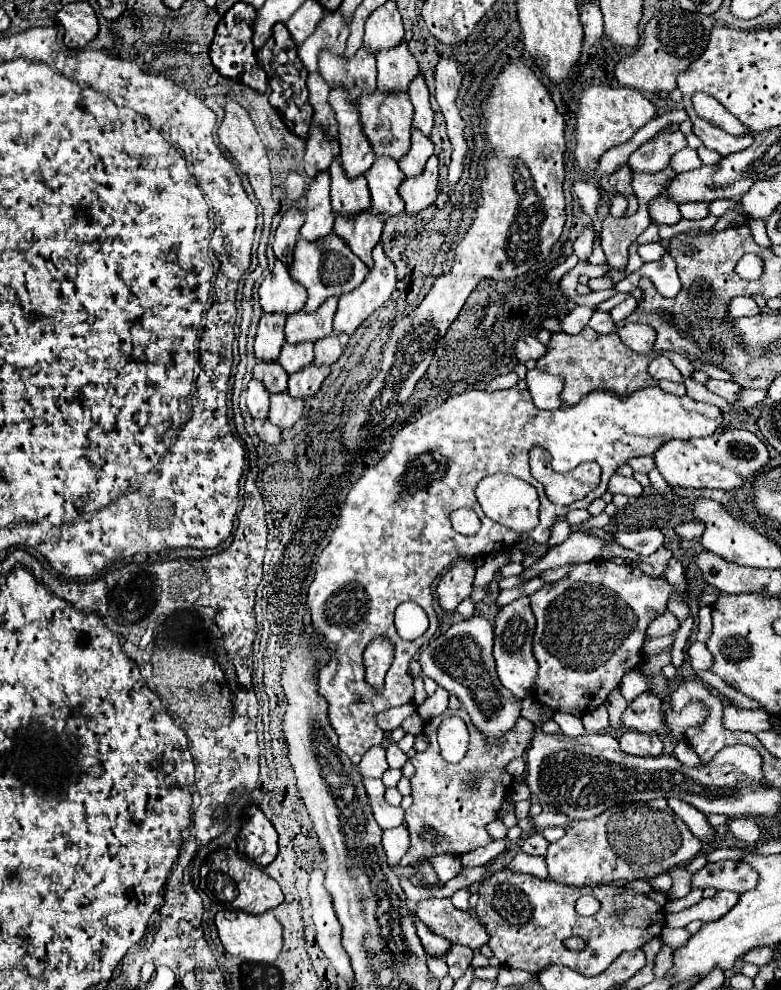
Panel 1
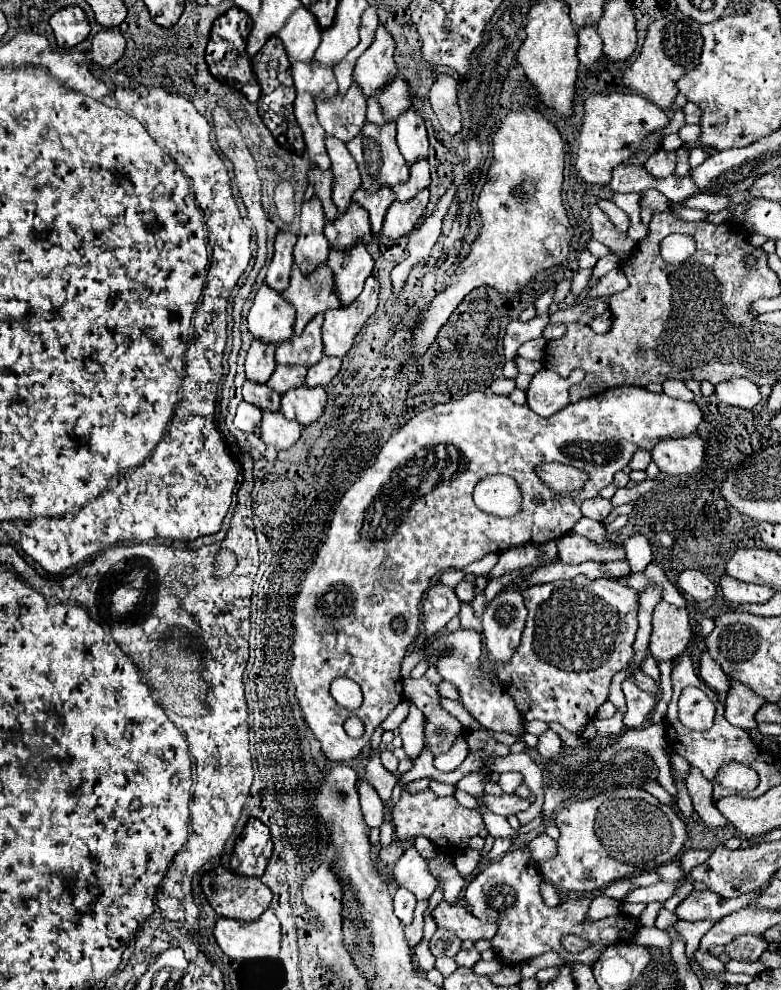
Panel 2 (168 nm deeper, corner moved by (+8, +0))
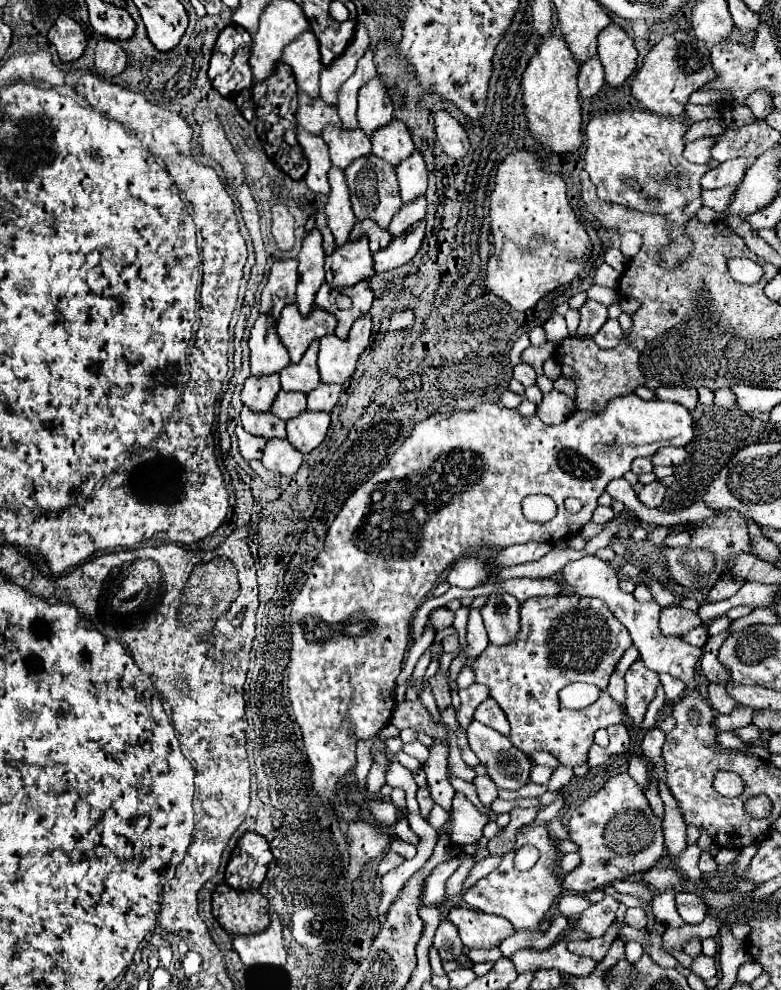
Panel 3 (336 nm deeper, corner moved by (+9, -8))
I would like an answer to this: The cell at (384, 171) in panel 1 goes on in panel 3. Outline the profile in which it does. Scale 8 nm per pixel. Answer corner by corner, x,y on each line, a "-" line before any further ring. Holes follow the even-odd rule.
358,221
354,227
352,227
352,233
350,237
360,237
360,235
366,235
370,239
370,249
372,253
384,249
390,241
392,241
392,235
382,229
380,225
376,225
376,221

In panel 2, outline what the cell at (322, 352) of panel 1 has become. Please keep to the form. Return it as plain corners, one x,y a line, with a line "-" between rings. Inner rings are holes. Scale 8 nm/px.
323,357
317,365
313,365
307,373
309,387
327,387
331,379
339,373
341,361
337,357

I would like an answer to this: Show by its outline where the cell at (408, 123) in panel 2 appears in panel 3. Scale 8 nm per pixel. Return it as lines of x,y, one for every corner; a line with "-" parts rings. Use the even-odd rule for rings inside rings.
418,149
412,151
412,155
398,165
398,183
400,183
400,195
402,201
408,203
422,195
426,191
426,163

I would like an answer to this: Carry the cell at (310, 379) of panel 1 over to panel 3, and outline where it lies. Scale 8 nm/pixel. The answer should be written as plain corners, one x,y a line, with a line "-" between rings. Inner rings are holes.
302,411
298,417
286,421
288,441
296,445
298,451
310,453
314,447
318,447
328,431
330,415
328,413
316,413
316,411

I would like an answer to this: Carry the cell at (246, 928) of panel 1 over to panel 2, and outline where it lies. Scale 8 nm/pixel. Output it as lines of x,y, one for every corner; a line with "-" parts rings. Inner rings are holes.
267,909
257,921
217,919
215,937
225,955
237,961
247,959
277,959
281,949
279,919

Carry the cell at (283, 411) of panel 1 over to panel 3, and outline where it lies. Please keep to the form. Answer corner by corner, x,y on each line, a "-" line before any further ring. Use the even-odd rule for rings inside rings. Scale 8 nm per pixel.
270,439
262,455
264,467
278,471
280,475
294,475
302,465
302,459
304,455
296,451
288,439

